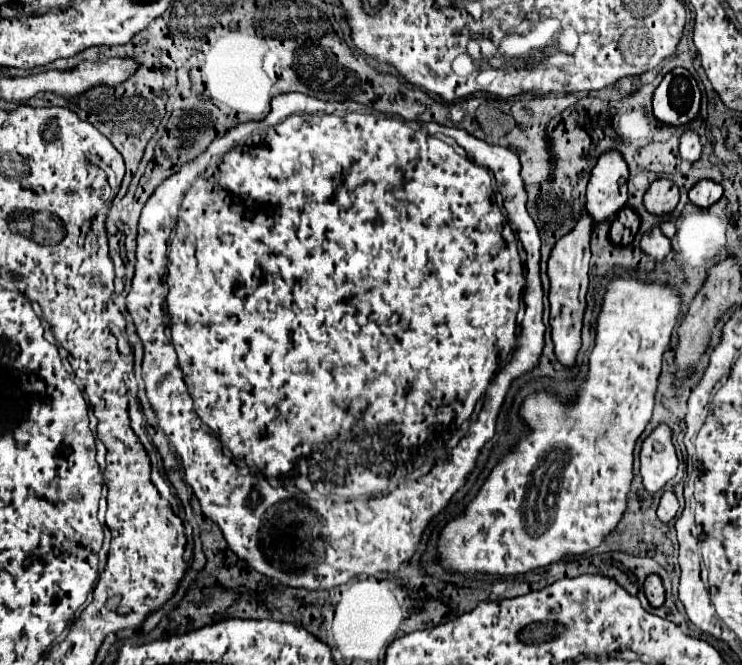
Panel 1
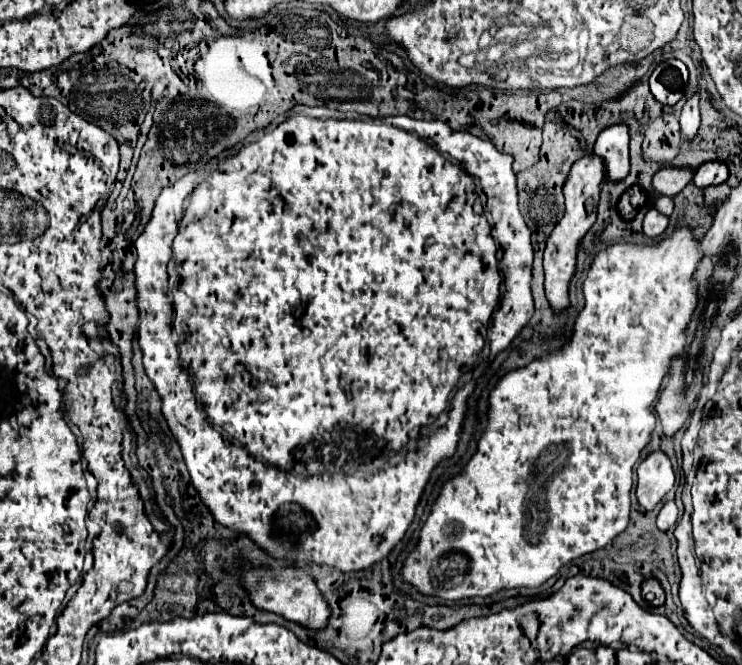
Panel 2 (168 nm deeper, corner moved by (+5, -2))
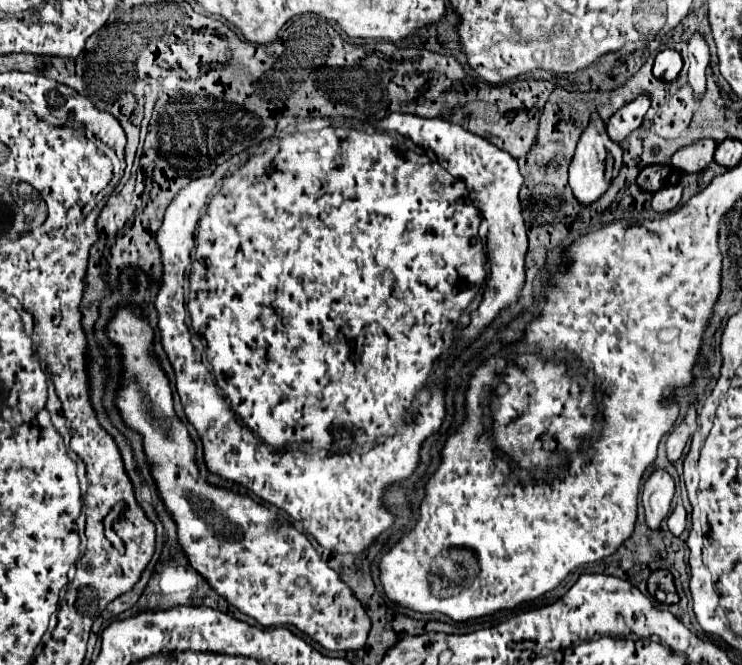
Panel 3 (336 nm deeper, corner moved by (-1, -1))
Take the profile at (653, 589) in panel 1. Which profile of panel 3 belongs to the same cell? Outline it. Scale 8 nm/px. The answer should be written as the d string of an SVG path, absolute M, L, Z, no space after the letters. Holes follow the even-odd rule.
M657 569L657 571L651 573L649 583L647 583L647 589L649 589L651 595L653 595L657 589L663 589L663 591L667 593L667 599L665 599L667 605L673 605L673 603L679 601L679 595L677 595L675 585L673 585L673 575L671 575L669 571L665 571L665 569Z

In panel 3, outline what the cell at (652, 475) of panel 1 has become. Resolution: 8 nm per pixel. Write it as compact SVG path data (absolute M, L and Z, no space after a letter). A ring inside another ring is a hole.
M653 469L643 485L643 507L645 519L651 529L657 529L659 523L667 517L671 509L671 499L675 493L675 481L667 469Z

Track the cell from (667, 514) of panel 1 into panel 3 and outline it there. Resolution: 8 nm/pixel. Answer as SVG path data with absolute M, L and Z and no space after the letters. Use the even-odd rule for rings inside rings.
M679 503L679 505L671 511L671 515L667 517L667 527L669 527L669 531L671 531L673 535L681 535L681 533L683 533L683 529L687 527L685 517L687 517L685 507Z

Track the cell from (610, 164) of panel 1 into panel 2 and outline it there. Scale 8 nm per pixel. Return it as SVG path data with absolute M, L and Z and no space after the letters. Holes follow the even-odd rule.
M613 124L601 130L593 152L605 158L607 180L623 180L629 174L629 126Z

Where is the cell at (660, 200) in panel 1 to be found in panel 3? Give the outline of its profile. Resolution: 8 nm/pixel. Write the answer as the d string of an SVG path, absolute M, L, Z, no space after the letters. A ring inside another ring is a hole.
M701 139L689 147L679 149L671 157L669 165L675 165L675 169L679 169L681 173L699 173L713 161L715 147L717 143L713 139Z

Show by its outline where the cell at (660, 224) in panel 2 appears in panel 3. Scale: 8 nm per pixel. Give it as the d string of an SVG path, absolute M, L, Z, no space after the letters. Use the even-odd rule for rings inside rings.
M665 185L663 189L659 189L653 195L653 211L655 213L671 213L677 209L679 201L681 201L681 185Z

